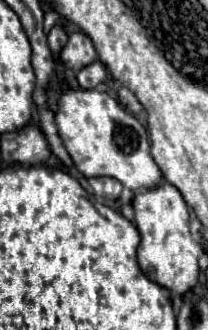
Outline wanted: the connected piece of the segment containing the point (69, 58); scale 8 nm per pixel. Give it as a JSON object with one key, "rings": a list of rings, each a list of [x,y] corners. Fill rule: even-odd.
{"rings":[[[73,32],[69,36],[67,46],[61,50],[63,66],[73,72],[79,72],[81,68],[89,66],[91,62],[95,62],[95,58],[97,58],[95,46],[93,46],[91,38],[83,32]]]}

